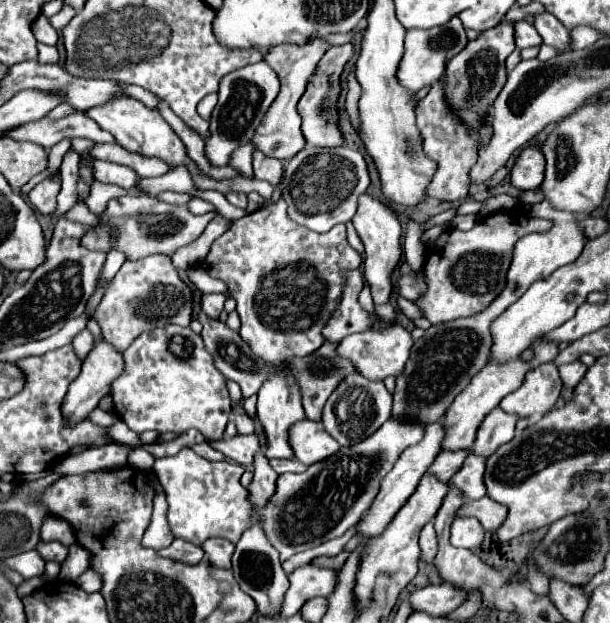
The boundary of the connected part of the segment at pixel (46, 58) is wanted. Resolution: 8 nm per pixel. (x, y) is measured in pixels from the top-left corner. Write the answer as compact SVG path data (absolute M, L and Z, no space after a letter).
M38 44L38 60L40 64L58 64L58 50L54 46Z

